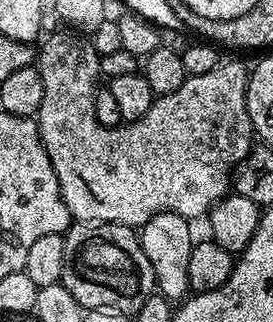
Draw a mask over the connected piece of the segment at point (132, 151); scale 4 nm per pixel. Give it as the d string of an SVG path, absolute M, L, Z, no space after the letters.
M63 30L51 31L46 36L47 40L41 41L42 49L39 47L36 52L36 67L40 78L44 82L44 102L40 102L40 110L37 114L38 129L44 150L52 162L52 170L56 170L56 178L60 182L60 194L68 206L71 217L78 222L97 222L99 224L129 224L141 226L156 214L161 212L175 212L187 218L194 216L205 217L212 205L227 195L228 185L232 180L232 166L237 166L244 157L250 153L250 149L256 140L254 126L250 122L248 106L246 105L246 82L248 79L248 68L245 68L238 60L230 60L219 63L216 70L208 70L208 74L199 76L187 76L186 81L176 90L167 96L159 96L154 104L144 114L142 120L135 120L129 125L130 132L122 132L118 128L105 128L96 118L94 109L94 94L100 87L100 57L98 52L90 45L89 39L78 34L62 32Z

